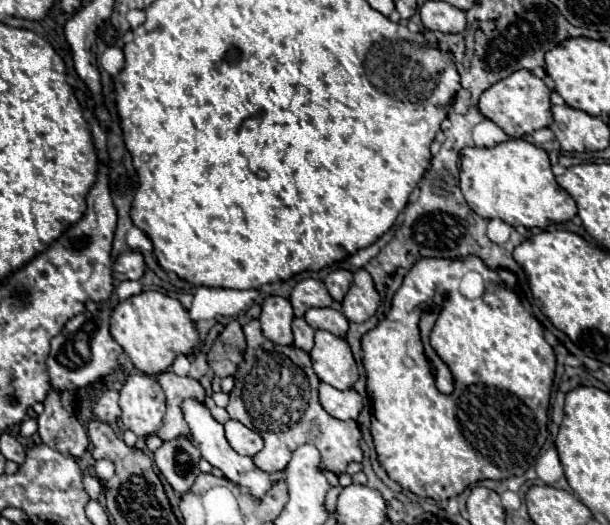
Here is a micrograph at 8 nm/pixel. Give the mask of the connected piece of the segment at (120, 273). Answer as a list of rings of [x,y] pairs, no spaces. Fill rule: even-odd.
[[[128,251],[122,253],[116,261],[114,261],[114,273],[112,277],[118,281],[126,281],[126,279],[140,279],[144,275],[144,257],[136,251]]]

